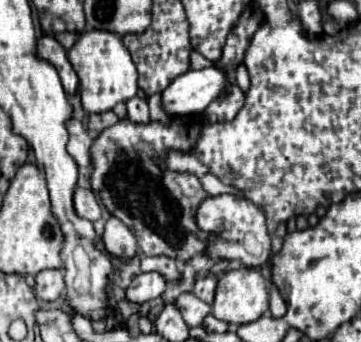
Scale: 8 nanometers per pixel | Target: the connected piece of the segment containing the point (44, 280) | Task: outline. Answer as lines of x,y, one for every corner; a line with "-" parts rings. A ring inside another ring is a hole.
45,269
37,273
37,285
35,285
35,295
43,301
55,301
61,297
65,289
63,281
63,271
61,269

